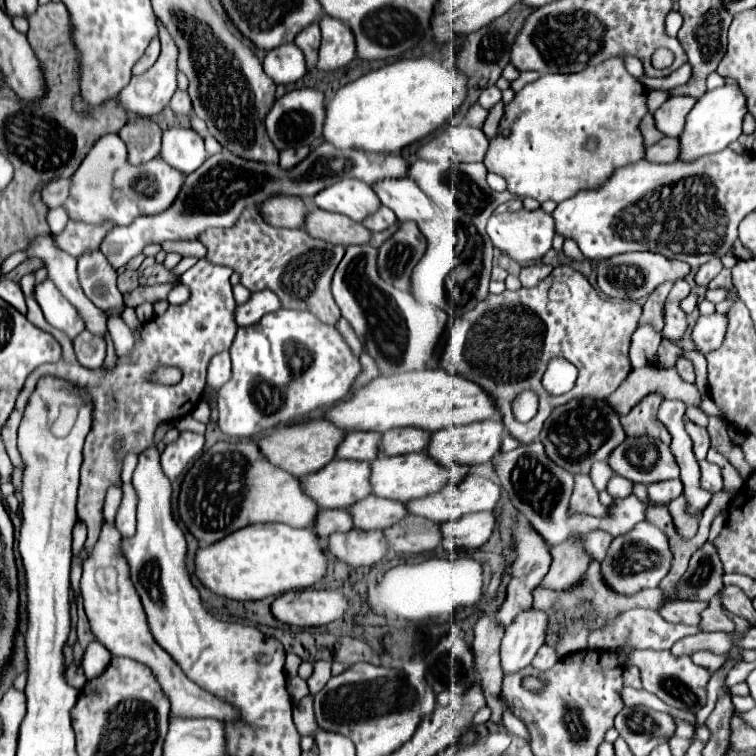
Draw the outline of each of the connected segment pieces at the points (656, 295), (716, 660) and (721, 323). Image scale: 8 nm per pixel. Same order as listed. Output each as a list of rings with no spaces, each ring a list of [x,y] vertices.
[[[662,284],[660,288],[656,288],[656,290],[648,296],[638,326],[650,324],[656,332],[662,330],[662,326],[664,326],[664,320],[662,320],[662,306],[664,306],[664,300],[666,300],[668,292],[670,292],[670,284]]]
[[[700,650],[700,652],[692,654],[692,660],[694,660],[694,664],[698,664],[698,666],[710,670],[710,672],[714,672],[724,662],[724,656],[728,656],[728,654],[720,656],[720,654],[712,654],[710,650]]]
[[[710,314],[710,316],[700,316],[694,330],[692,330],[692,340],[694,340],[694,350],[702,356],[708,352],[720,348],[726,332],[726,316],[724,314]]]

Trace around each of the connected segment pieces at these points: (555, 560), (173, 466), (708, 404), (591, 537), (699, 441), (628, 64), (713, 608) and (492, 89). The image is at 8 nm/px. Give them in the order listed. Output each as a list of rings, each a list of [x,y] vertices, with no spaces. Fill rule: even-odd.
[[[572,536],[562,544],[550,546],[552,564],[548,574],[540,580],[540,588],[546,590],[572,590],[576,588],[592,562],[592,556],[584,548],[580,536]]]
[[[182,432],[180,438],[174,444],[168,444],[166,450],[160,456],[162,472],[168,476],[170,482],[174,482],[184,470],[194,462],[204,448],[204,436],[194,432]]]
[[[707,394],[701,396],[700,408],[706,412],[708,416],[716,416],[724,419],[724,414],[722,414],[722,412]]]
[[[596,530],[596,532],[590,532],[586,534],[586,544],[588,544],[588,552],[592,552],[592,556],[602,562],[606,558],[606,552],[608,552],[608,546],[612,544],[614,536],[610,536],[608,532],[604,530]]]
[[[684,418],[684,426],[686,426],[686,432],[690,434],[692,442],[694,442],[694,454],[698,460],[706,458],[706,452],[710,448],[710,436],[708,436],[708,430],[702,428],[702,426],[696,426],[694,422],[690,422],[688,418]]]
[[[625,57],[624,64],[626,69],[630,72],[630,74],[634,77],[640,77],[644,75],[644,69],[642,62],[638,60],[636,57]]]
[[[714,596],[708,608],[700,614],[700,624],[698,624],[700,632],[728,632],[732,634],[734,632],[734,622],[728,620],[722,612],[722,602],[720,602],[720,596]]]
[[[488,86],[482,94],[480,94],[480,98],[478,98],[478,104],[482,106],[482,108],[486,108],[486,110],[490,110],[492,106],[496,106],[498,102],[502,100],[502,94],[500,94],[500,90],[496,88],[496,86]]]

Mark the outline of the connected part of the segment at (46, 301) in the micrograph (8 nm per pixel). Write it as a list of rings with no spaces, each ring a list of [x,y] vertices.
[[[46,278],[44,282],[36,284],[34,288],[34,294],[36,294],[36,302],[40,304],[46,320],[66,332],[70,338],[76,338],[82,330],[84,330],[84,320],[82,316],[78,314],[78,310],[62,296],[62,292],[56,288],[56,284]]]

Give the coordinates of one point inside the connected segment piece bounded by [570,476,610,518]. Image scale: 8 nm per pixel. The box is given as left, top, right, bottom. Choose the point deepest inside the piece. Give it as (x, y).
(585, 498)

